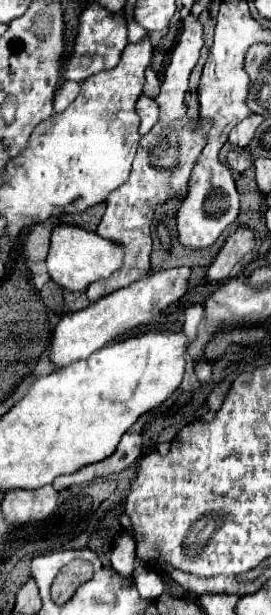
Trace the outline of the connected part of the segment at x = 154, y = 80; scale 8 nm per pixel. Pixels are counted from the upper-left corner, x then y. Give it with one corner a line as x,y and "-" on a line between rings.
148,67
148,69
146,69
146,83
144,83
142,95
146,95
146,97
156,97
158,89
160,89
158,77
156,77
156,73
152,71
152,67

